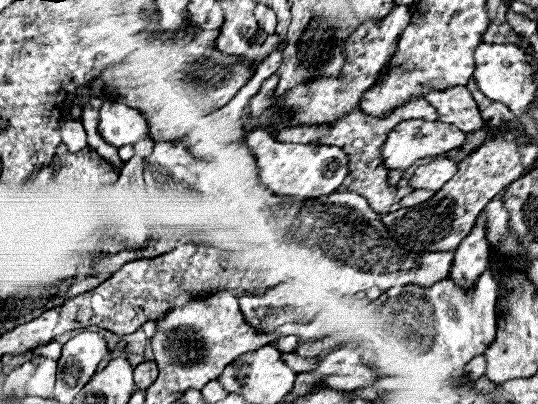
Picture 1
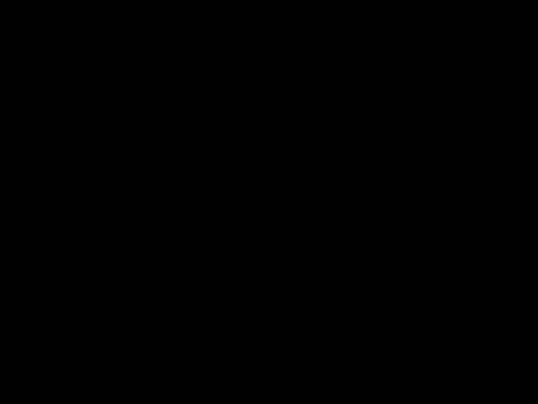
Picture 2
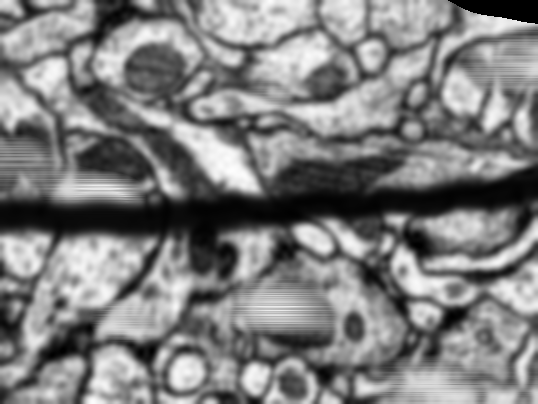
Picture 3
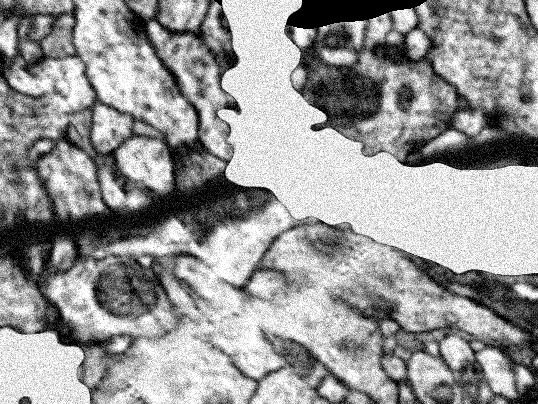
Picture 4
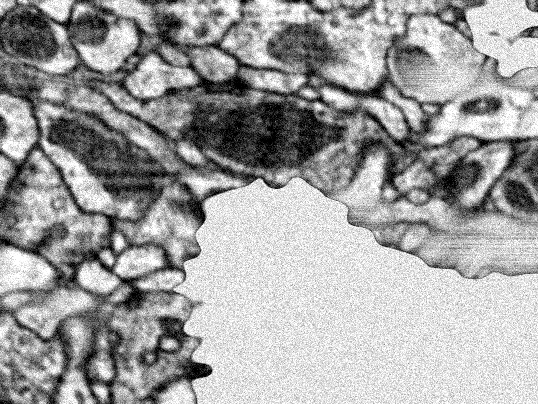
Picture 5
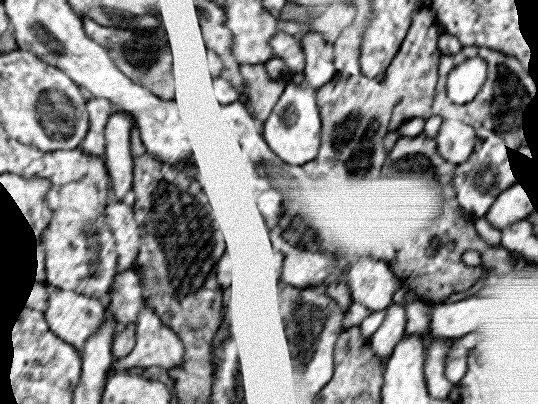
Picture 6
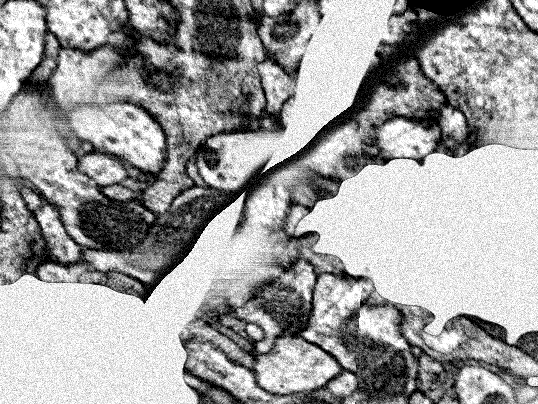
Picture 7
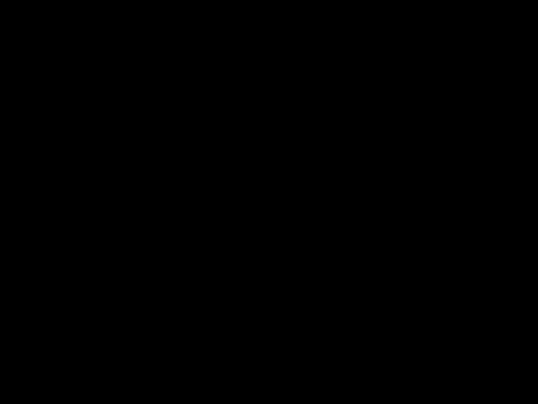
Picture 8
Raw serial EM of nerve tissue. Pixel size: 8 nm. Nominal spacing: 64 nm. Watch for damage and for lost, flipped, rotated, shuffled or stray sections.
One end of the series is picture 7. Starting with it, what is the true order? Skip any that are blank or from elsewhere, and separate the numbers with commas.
7, 1, 4, 3, 6, 5

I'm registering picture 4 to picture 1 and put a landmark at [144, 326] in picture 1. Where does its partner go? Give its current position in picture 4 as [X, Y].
[396, 322]

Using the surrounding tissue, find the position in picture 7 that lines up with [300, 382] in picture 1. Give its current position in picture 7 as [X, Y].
[237, 372]

